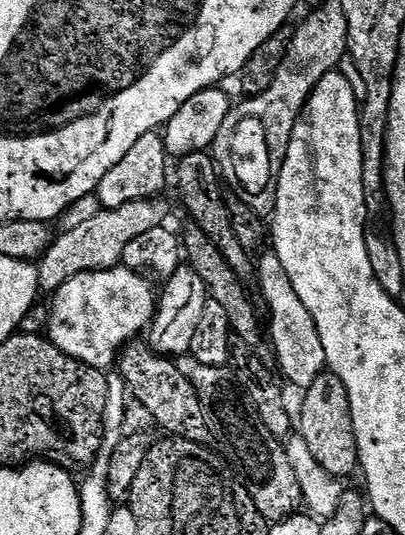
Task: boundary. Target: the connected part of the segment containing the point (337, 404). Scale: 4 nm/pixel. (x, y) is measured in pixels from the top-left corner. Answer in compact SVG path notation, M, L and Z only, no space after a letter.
M324 372L314 383L301 395L302 419L297 419L296 426L300 436L308 444L308 452L316 460L316 464L324 473L332 475L339 480L345 479L345 474L350 474L359 469L358 449L356 448L356 432L352 428L352 412L348 404L348 394L342 381L335 374Z

